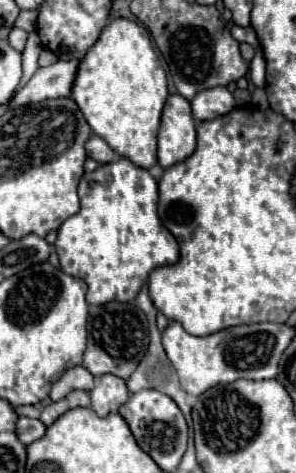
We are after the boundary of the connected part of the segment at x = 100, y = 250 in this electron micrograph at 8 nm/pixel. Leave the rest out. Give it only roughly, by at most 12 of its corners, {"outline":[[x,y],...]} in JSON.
{"outline":[[127,158],[81,178],[63,272],[89,304],[133,302],[179,244]]}

